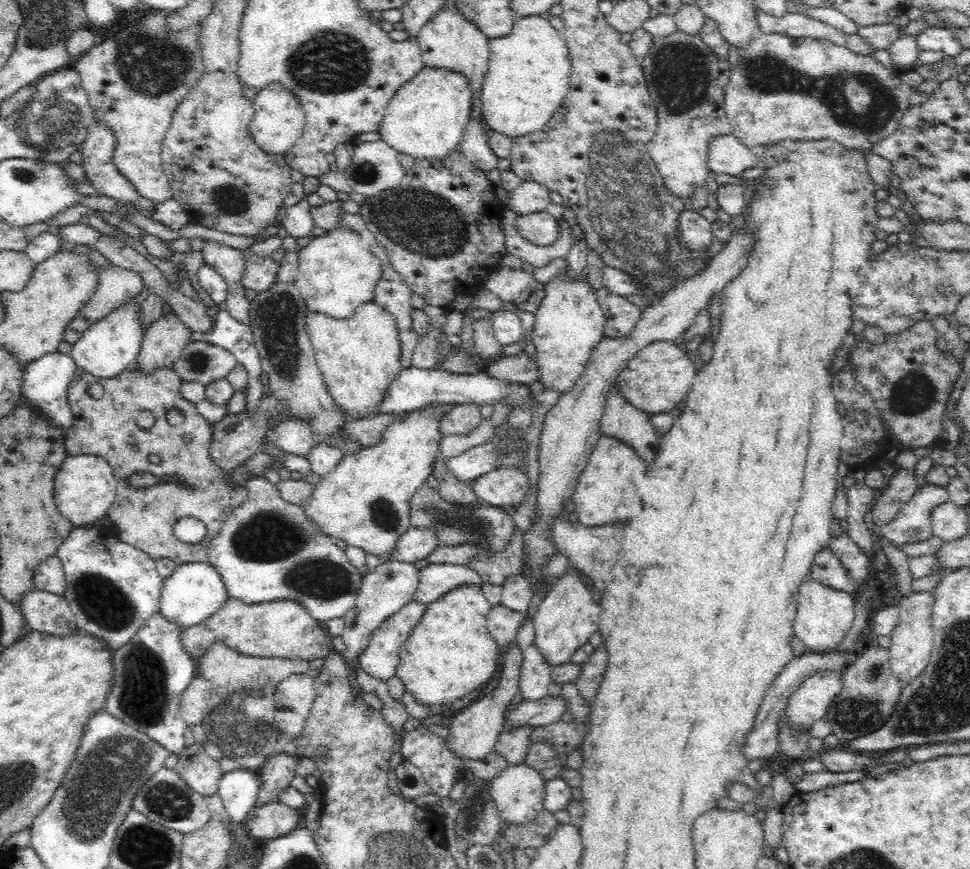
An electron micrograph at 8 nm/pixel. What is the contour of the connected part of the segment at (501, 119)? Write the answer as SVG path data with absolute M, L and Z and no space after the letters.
M532 15L516 19L511 31L506 36L490 39L489 46L490 61L480 98L482 114L489 128L509 137L526 136L544 128L568 92L571 61L563 33L550 25L546 15Z

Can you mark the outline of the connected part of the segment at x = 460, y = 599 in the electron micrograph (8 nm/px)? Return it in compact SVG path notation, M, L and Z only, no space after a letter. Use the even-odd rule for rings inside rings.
M462 585L426 605L424 614L400 648L398 678L414 700L426 707L450 704L478 690L500 668L500 648L486 626L491 604L481 587Z

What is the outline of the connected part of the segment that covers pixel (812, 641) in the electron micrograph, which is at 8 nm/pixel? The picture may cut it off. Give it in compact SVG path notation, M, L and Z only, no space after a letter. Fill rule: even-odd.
M806 576L798 588L793 632L805 644L807 652L826 652L840 644L854 622L855 597L852 593L834 590Z

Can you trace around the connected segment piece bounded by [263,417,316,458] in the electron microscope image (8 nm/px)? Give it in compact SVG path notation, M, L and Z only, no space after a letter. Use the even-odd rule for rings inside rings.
M284 418L280 424L270 430L263 441L274 444L288 454L306 458L316 445L310 435L310 427L302 419Z

